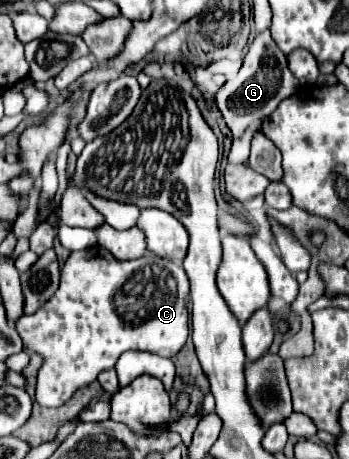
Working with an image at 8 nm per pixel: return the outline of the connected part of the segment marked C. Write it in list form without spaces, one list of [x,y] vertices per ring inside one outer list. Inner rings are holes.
[[[101,246],[71,252],[61,272],[57,292],[31,316],[17,322],[17,332],[25,342],[25,350],[37,352],[45,358],[37,376],[37,402],[47,408],[65,404],[75,390],[97,380],[97,374],[113,368],[119,356],[127,350],[141,350],[173,358],[187,342],[189,336],[189,280],[183,266],[155,254],[145,254],[137,260],[115,260]]]

